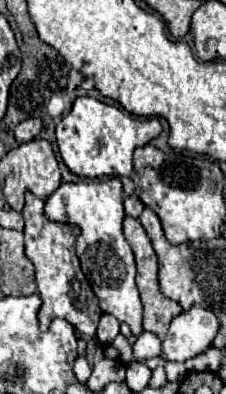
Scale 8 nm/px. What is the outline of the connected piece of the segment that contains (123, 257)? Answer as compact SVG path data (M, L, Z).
M120 179L90 181L90 183L62 183L46 199L44 213L50 221L78 225L82 229L76 241L76 253L82 265L82 273L86 275L96 297L100 299L100 309L104 313L114 315L120 323L126 323L136 337L142 335L144 333L142 303L134 283L136 263L134 263L134 253L122 233L124 205L122 205Z

